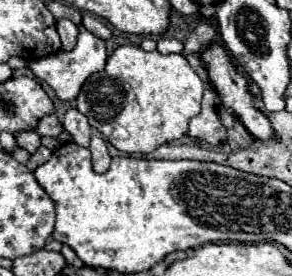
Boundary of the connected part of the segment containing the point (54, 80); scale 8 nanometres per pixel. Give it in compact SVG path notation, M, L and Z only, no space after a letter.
M81 28L79 36L77 36L77 46L71 50L71 52L57 52L57 54L51 54L51 56L45 56L45 58L39 58L39 60L33 60L29 64L29 68L33 70L33 74L37 78L43 78L53 90L55 90L55 96L61 100L61 102L71 102L77 98L83 82L95 74L95 72L101 72L105 68L105 60L107 60L107 50L105 50L105 42L97 36L93 36L91 32L87 32L85 28Z

